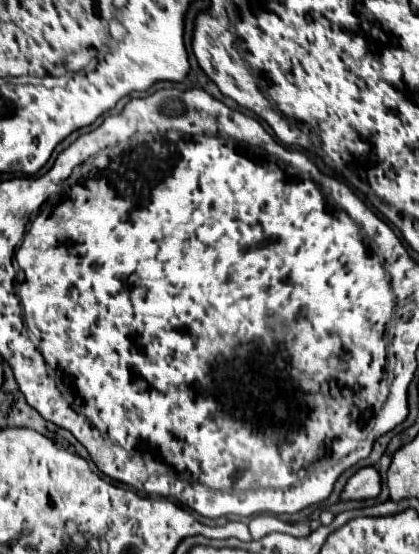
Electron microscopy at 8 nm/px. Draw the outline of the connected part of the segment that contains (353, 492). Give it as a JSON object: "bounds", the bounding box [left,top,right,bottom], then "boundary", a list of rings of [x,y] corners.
{"bounds":[341,466,381,500],"boundary":[[[367,466],[361,468],[345,486],[341,498],[343,500],[363,500],[363,498],[375,498],[381,492],[381,476],[377,468]]]}

